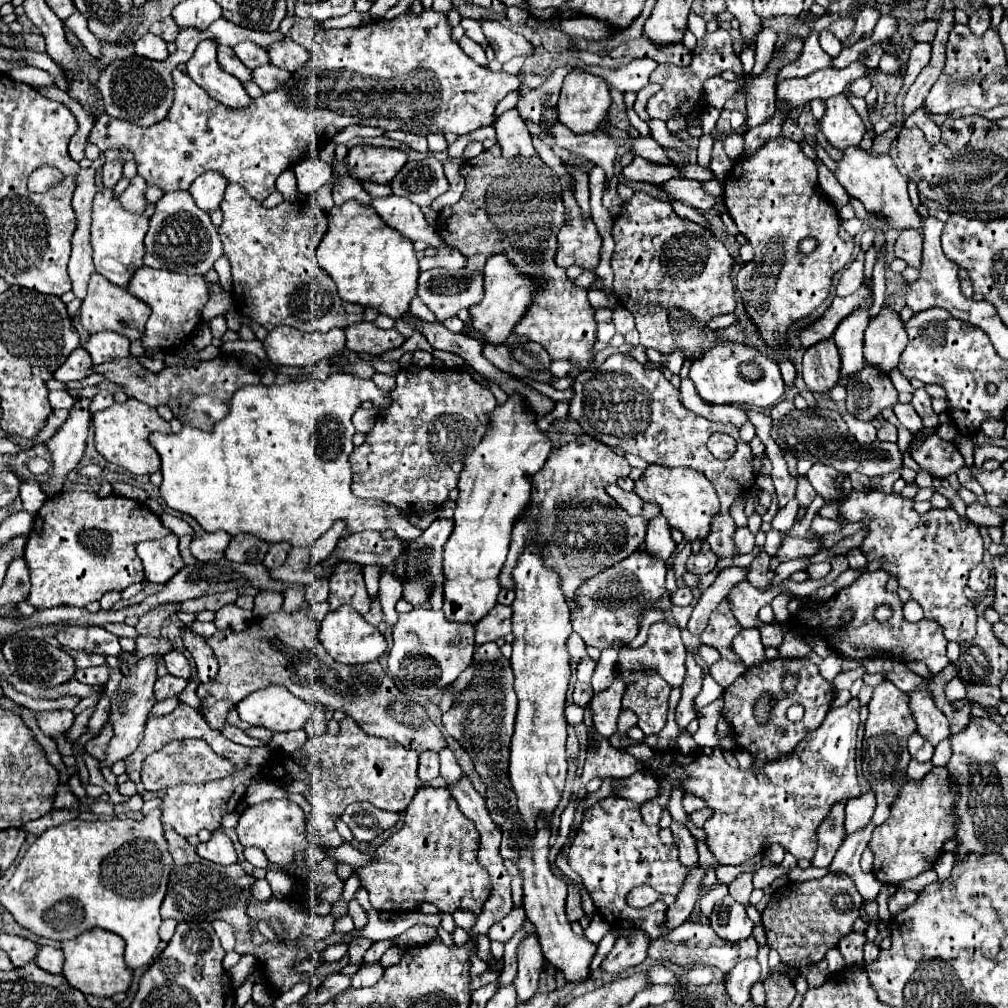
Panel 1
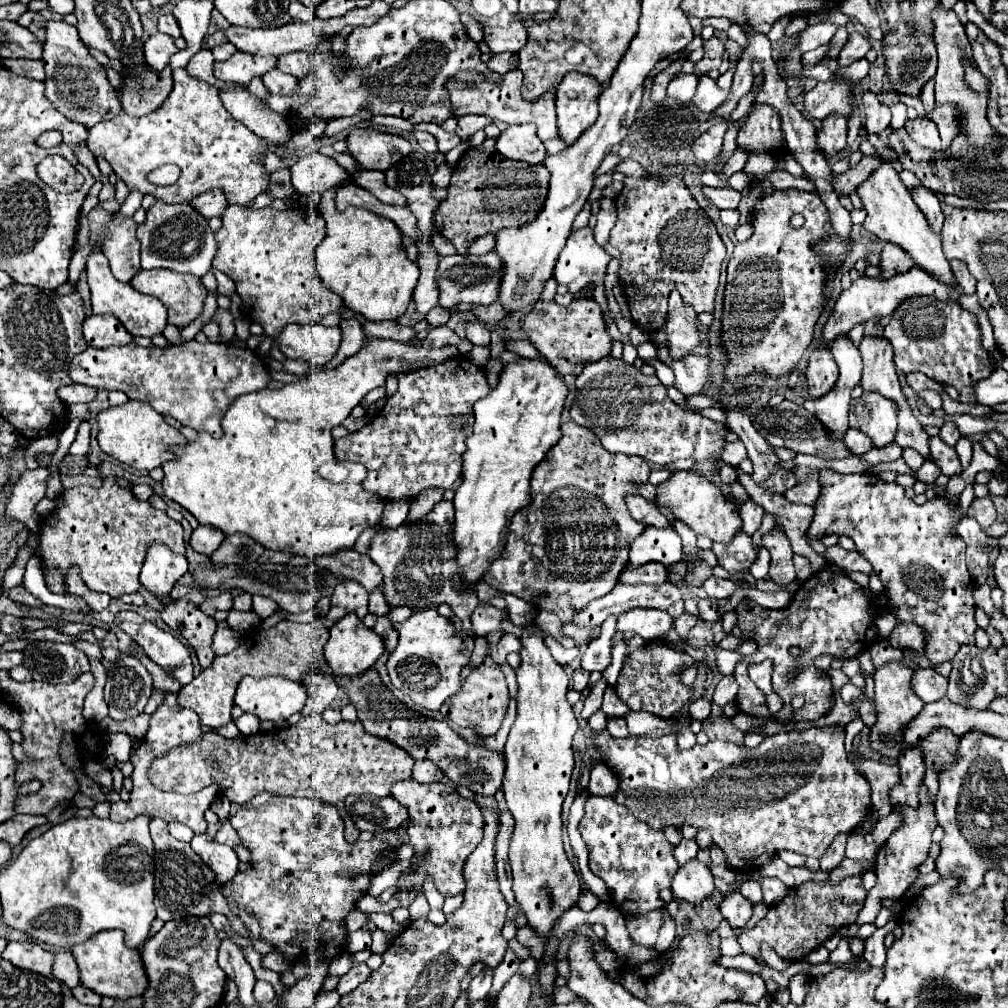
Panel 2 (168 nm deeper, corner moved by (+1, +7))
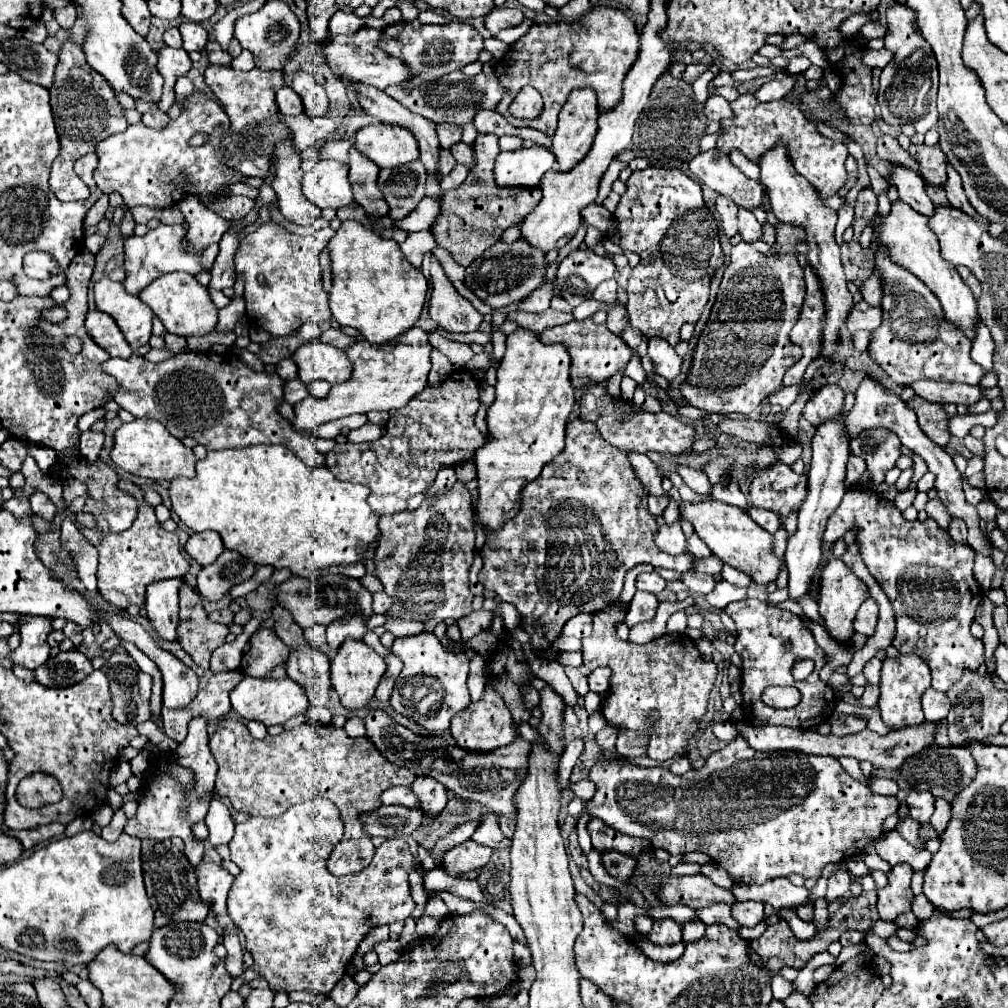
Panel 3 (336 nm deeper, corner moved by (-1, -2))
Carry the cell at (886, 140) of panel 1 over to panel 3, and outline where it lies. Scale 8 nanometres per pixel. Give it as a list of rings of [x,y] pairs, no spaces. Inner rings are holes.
[[[871,185],[863,187],[863,191],[859,191],[859,197],[855,201],[855,217],[865,217],[865,219],[873,219],[877,213],[877,197],[871,189]]]

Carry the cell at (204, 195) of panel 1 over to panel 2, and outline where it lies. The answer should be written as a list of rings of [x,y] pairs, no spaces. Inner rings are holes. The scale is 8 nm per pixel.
[[[205,192],[205,196],[197,196],[197,200],[193,200],[191,206],[209,220],[213,216],[217,216],[217,218],[223,216],[223,212],[227,208],[227,200],[225,200],[225,196],[221,196],[221,192]]]

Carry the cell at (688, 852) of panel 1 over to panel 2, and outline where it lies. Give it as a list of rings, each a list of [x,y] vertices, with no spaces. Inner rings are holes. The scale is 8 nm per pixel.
[[[691,860],[683,868],[677,870],[671,890],[677,898],[699,906],[703,900],[711,898],[711,894],[715,890],[713,874],[699,860]]]

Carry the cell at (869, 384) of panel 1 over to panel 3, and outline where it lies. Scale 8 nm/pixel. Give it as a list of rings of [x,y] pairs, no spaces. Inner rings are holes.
[[[871,429],[871,433],[863,433],[863,437],[851,441],[851,453],[867,461],[871,483],[879,485],[885,481],[885,471],[895,467],[895,461],[899,459],[901,441],[887,429]]]

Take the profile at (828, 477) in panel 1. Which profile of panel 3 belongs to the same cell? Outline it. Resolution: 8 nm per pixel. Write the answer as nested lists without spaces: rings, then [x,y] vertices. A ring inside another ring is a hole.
[[[849,489],[827,521],[823,559],[811,579],[811,595],[817,595],[821,569],[831,561],[833,545],[841,541],[845,533],[855,535],[863,563],[893,605],[897,619],[893,647],[899,653],[915,653],[927,661],[933,689],[947,691],[961,679],[965,669],[975,671],[985,661],[983,641],[975,639],[969,631],[975,611],[983,601],[983,591],[973,577],[973,551],[969,545],[951,541],[933,519],[925,523],[919,519],[907,521],[893,501],[883,499],[873,489]]]

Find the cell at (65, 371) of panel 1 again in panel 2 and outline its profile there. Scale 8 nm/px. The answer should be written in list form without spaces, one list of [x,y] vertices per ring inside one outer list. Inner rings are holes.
[[[189,340],[185,344],[167,346],[167,348],[157,348],[157,346],[143,348],[135,342],[131,342],[127,346],[109,346],[109,348],[103,348],[103,350],[87,348],[77,358],[73,358],[69,374],[71,374],[73,382],[85,384],[85,386],[101,388],[101,390],[107,390],[107,392],[111,392],[111,390],[125,392],[129,396],[129,400],[147,402],[161,416],[173,416],[183,426],[191,426],[195,430],[205,430],[213,438],[223,436],[221,420],[223,420],[225,412],[229,410],[229,406],[233,404],[233,400],[243,396],[243,394],[267,388],[267,384],[271,380],[271,374],[269,374],[267,366],[255,356],[253,350],[237,348],[231,342],[227,342],[227,356],[225,356],[225,344],[213,344],[213,342],[199,344],[197,340]]]

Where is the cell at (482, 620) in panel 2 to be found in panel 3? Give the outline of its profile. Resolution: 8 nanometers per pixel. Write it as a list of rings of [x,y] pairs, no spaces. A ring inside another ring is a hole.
[[[481,609],[481,611],[473,611],[471,615],[459,619],[457,625],[459,625],[459,629],[461,629],[463,639],[471,639],[471,637],[475,637],[477,633],[487,631],[487,629],[491,627],[491,623],[493,623],[493,617],[495,617],[495,615],[493,615],[491,611]]]

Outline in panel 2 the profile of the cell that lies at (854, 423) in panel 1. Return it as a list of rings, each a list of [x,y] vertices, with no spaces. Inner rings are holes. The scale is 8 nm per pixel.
[[[849,430],[847,434],[845,434],[845,448],[851,452],[851,454],[865,454],[867,450],[871,450],[873,448],[873,444],[871,444],[871,440],[869,440],[869,436],[865,436],[863,432],[853,432],[853,430]]]

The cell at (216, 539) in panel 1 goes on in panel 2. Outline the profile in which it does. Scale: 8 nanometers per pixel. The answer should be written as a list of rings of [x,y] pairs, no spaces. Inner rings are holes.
[[[199,526],[197,530],[193,530],[189,544],[191,544],[191,548],[195,552],[211,556],[219,548],[219,544],[223,540],[225,540],[225,534],[219,528],[215,528],[215,526]]]

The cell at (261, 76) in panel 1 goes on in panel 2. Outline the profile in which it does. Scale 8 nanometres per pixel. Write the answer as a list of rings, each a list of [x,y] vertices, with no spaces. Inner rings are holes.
[[[271,70],[263,76],[263,84],[271,94],[283,94],[283,96],[293,96],[297,92],[297,80],[289,74],[283,74],[281,70]]]

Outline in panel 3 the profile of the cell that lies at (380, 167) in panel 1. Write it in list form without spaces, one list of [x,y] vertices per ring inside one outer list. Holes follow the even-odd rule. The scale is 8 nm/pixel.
[[[367,125],[355,133],[355,147],[377,167],[397,167],[419,159],[415,137],[397,125]]]

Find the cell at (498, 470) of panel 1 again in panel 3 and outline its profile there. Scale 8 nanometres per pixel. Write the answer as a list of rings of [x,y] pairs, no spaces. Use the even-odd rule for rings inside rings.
[[[519,327],[515,333],[507,337],[507,351],[497,369],[497,385],[495,385],[495,401],[487,409],[487,437],[485,445],[475,451],[475,467],[477,467],[477,499],[473,501],[473,517],[475,523],[483,529],[501,529],[505,521],[513,519],[521,507],[521,491],[529,481],[539,477],[543,465],[553,461],[565,445],[565,425],[567,417],[573,411],[575,391],[569,381],[569,353],[563,345],[543,345],[539,337]]]

